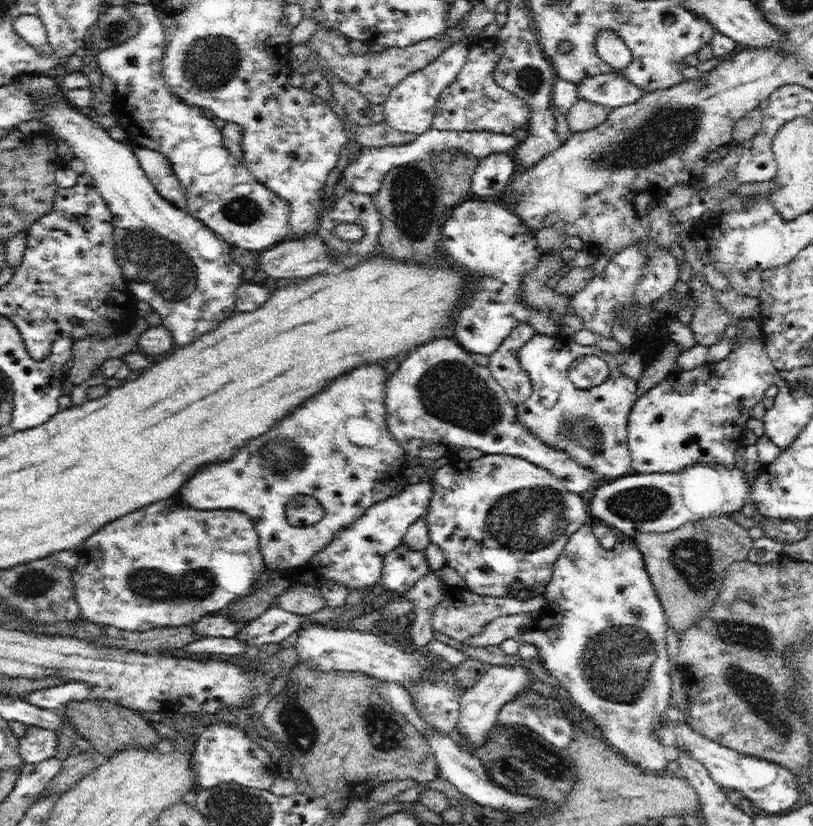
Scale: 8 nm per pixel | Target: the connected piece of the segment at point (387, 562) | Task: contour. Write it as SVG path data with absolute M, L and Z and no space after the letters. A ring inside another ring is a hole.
M402 540L402 544L385 554L379 584L396 595L403 594L430 570L426 555L408 548Z

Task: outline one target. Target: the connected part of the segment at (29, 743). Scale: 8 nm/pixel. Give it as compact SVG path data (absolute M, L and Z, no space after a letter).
M29 726L25 735L18 738L18 753L24 764L38 764L56 754L56 732L45 732L39 727Z

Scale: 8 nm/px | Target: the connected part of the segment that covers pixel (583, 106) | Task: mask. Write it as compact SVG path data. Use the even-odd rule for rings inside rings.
M578 99L568 110L565 119L573 133L584 132L602 124L610 111L605 106Z

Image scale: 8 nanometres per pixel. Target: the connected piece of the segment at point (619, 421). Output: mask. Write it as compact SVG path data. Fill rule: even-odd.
M559 333L554 336L544 334L534 335L516 355L520 361L521 368L528 374L533 387L531 396L524 403L517 404L517 416L520 423L530 429L538 440L545 442L548 446L553 446L558 450L568 452L578 464L587 466L595 470L595 478L613 478L632 473L631 454L627 441L627 427L629 422L629 412L638 400L638 383L622 375L616 356L604 352L597 348L596 343L591 346L582 346L574 340L574 336L566 333ZM585 355L597 355L608 363L610 376L604 383L590 389L580 389L569 380L569 369L571 364Z

